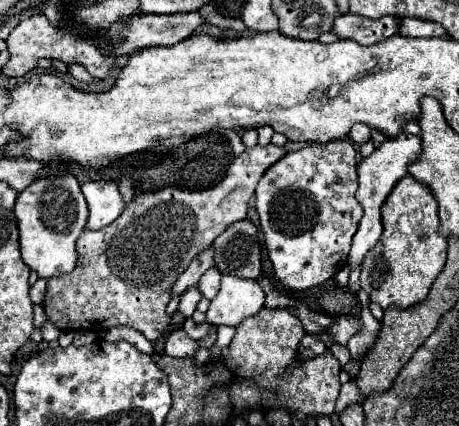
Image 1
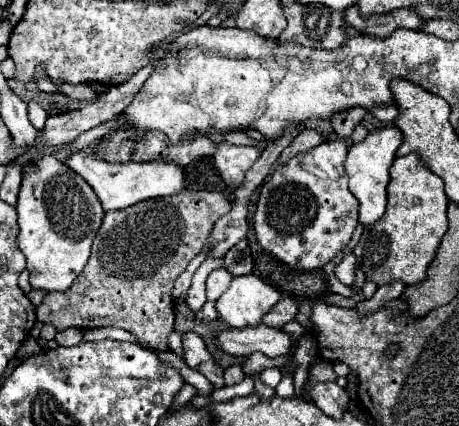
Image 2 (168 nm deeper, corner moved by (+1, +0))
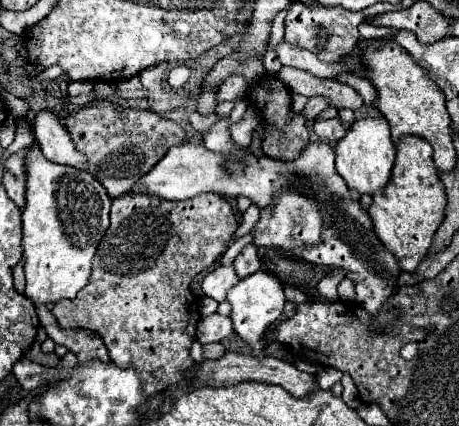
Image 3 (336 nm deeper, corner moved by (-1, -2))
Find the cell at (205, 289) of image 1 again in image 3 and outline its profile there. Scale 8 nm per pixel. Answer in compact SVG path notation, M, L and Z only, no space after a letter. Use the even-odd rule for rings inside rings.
M216 267L214 271L210 271L204 281L202 281L202 291L204 295L212 297L214 301L224 301L226 299L226 291L230 287L234 287L240 279L234 273L234 267Z

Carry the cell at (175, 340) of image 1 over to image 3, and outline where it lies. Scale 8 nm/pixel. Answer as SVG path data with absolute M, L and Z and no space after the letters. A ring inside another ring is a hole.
M210 343L210 345L204 345L202 351L204 351L204 357L206 357L206 359L220 359L220 357L226 353L226 349L224 349L222 343Z

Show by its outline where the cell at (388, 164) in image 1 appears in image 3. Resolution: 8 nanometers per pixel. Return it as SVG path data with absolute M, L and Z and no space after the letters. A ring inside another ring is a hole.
M368 117L356 121L348 129L346 137L342 137L342 141L338 141L336 145L336 171L350 189L366 195L374 195L390 183L394 159L396 159L396 147L392 143L390 127L384 117Z

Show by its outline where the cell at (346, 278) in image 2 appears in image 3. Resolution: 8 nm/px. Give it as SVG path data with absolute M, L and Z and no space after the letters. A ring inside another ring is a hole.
M344 279L344 281L338 285L338 295L340 295L340 299L342 299L342 301L354 301L354 299L356 299L354 281Z

